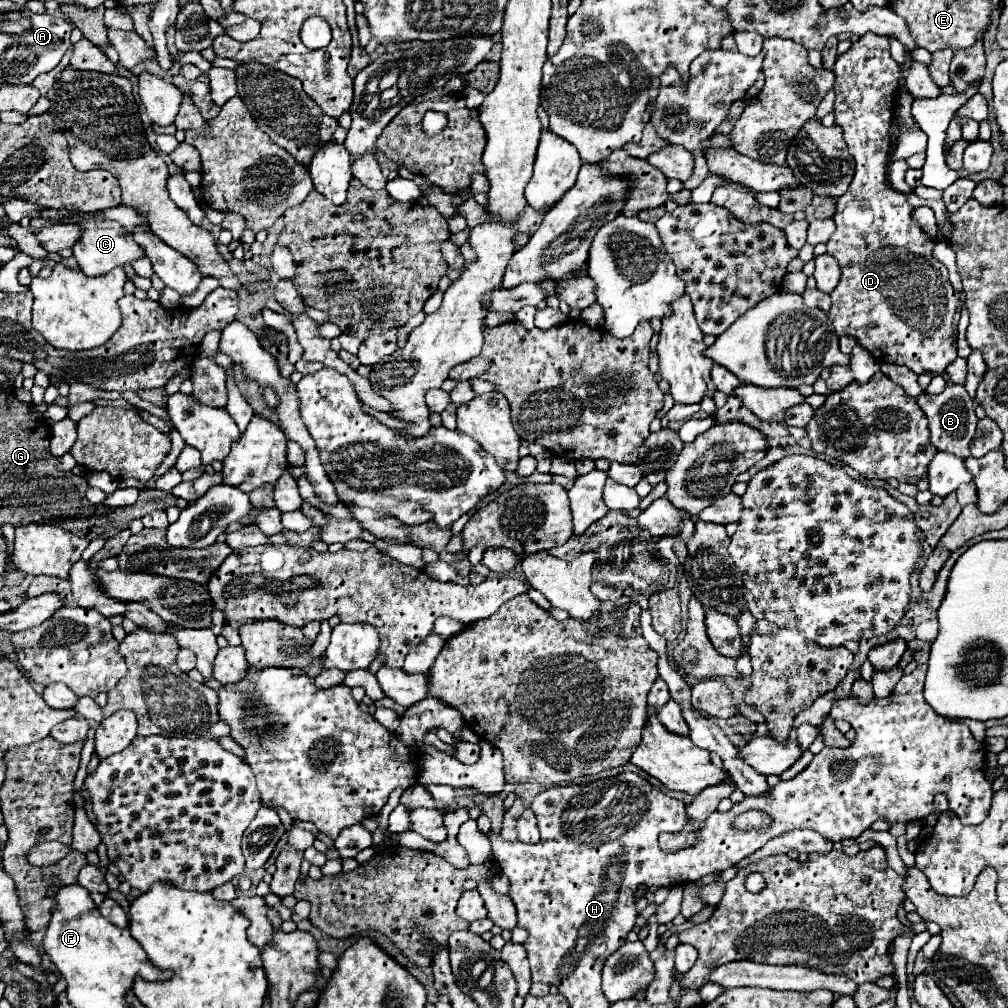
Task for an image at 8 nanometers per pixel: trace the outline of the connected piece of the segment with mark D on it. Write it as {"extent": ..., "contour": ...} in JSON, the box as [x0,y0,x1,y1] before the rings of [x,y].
{"extent":[828,33,962,375],"contour":[[[866,33],[852,41],[850,49],[836,59],[834,73],[836,123],[844,131],[846,145],[856,161],[856,173],[848,191],[836,201],[836,231],[828,241],[828,253],[838,259],[842,269],[840,283],[830,293],[832,309],[828,311],[828,317],[840,337],[854,337],[858,345],[870,351],[880,363],[904,365],[918,375],[924,371],[942,375],[944,367],[956,359],[956,325],[962,303],[960,293],[948,281],[948,269],[932,257],[934,243],[912,221],[912,207],[906,203],[906,195],[894,191],[886,181],[886,165],[892,151],[890,129],[894,119],[894,101],[898,81],[902,79],[900,65],[890,57],[886,37]]]}

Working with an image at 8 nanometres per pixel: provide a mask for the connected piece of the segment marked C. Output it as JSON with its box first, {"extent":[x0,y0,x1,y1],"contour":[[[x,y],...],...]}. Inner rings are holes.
{"extent":[72,213,144,277],"contour":[[[94,213],[94,215],[82,217],[76,223],[82,229],[82,237],[74,243],[72,251],[74,251],[74,259],[80,265],[80,271],[86,273],[88,277],[106,275],[110,269],[132,263],[132,261],[140,259],[140,255],[144,255],[144,249],[128,233],[124,233],[124,229],[116,221],[110,221],[104,215]]]}

